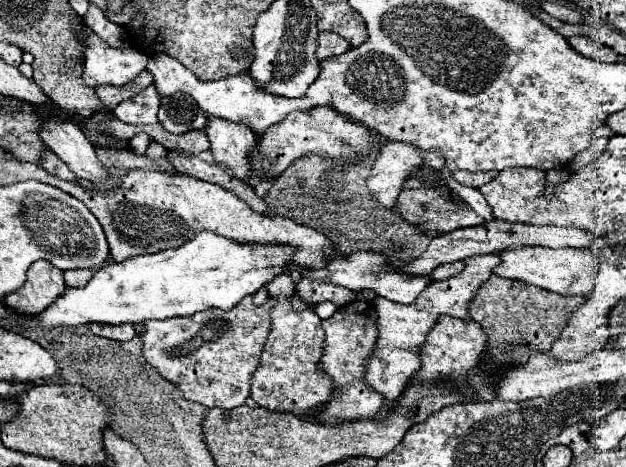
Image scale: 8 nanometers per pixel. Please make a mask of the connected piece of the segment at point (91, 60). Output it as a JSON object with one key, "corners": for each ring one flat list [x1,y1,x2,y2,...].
{"corners":[[87,25,77,27,75,35,85,47,83,79,89,87,125,85,145,69,145,55,137,49,115,49]]}

